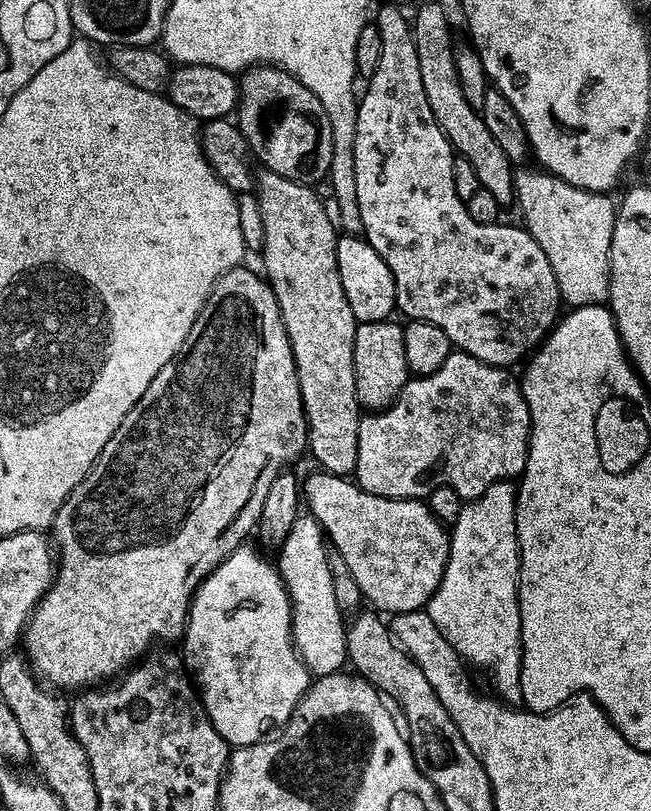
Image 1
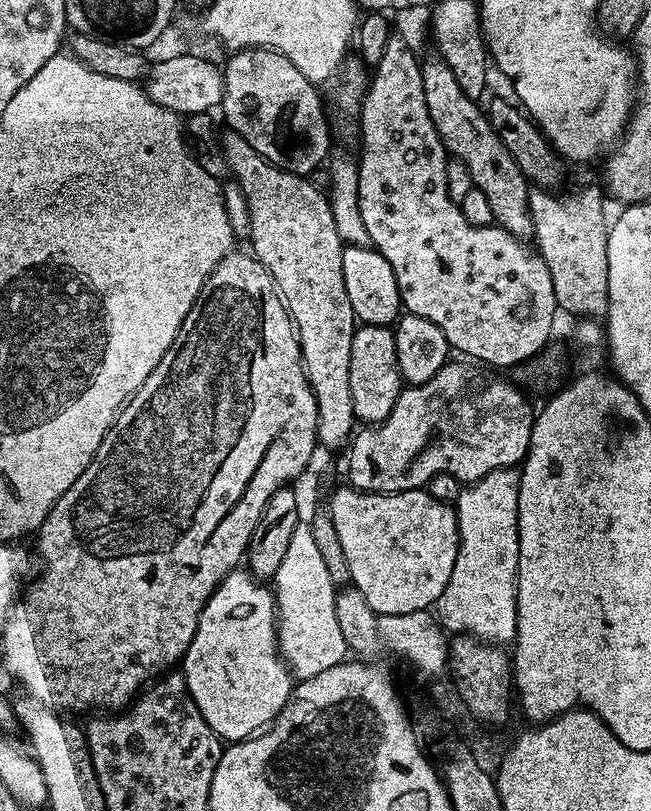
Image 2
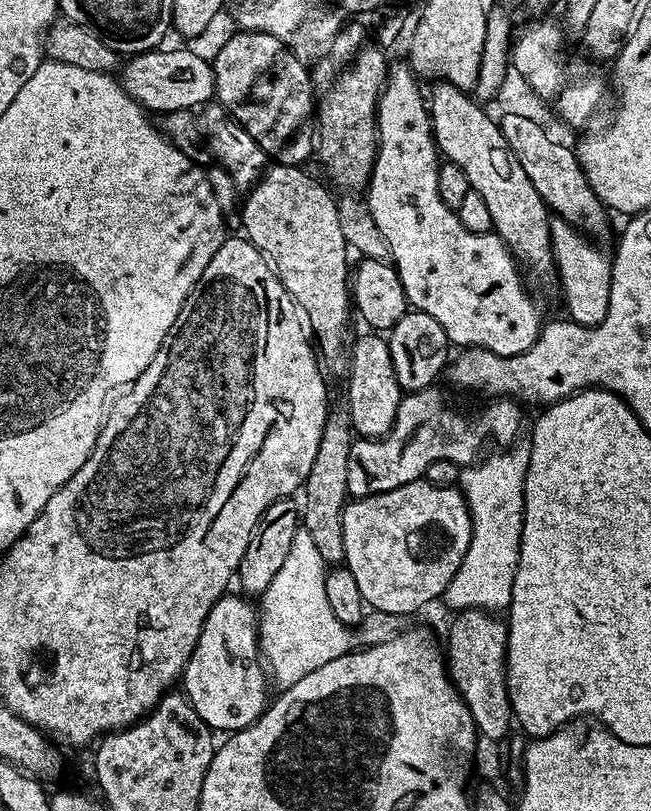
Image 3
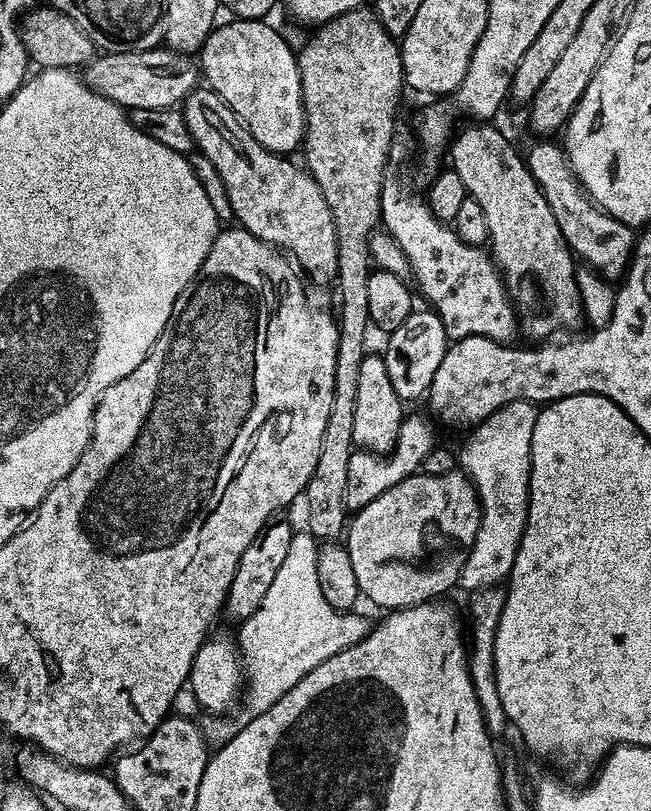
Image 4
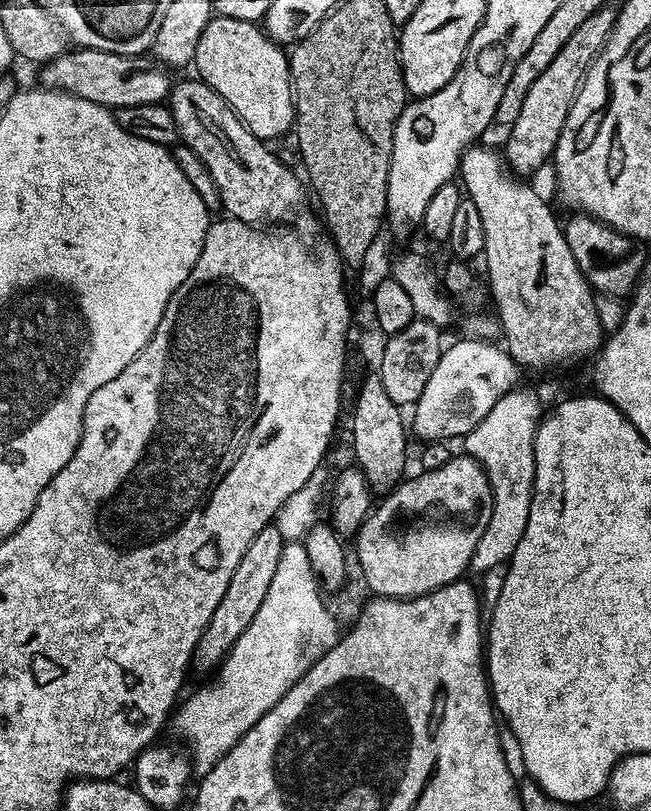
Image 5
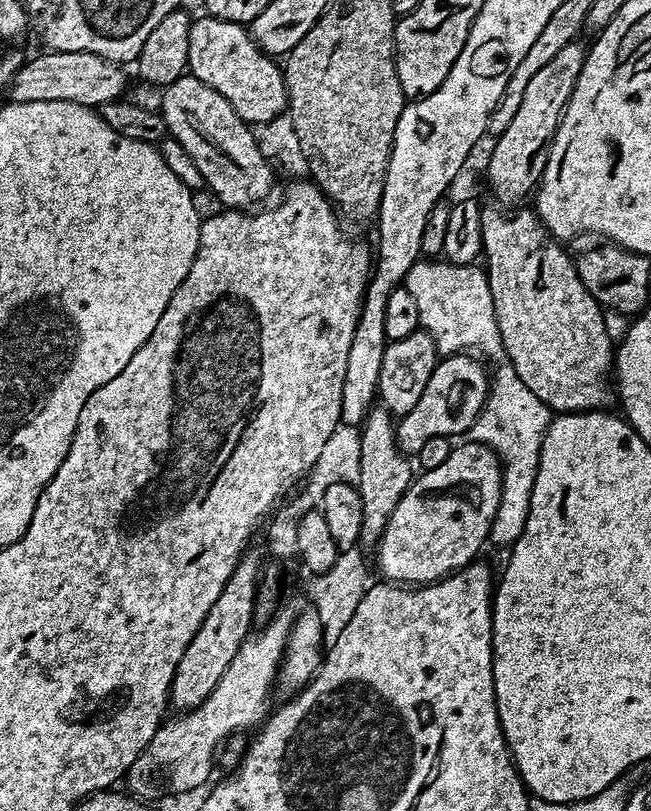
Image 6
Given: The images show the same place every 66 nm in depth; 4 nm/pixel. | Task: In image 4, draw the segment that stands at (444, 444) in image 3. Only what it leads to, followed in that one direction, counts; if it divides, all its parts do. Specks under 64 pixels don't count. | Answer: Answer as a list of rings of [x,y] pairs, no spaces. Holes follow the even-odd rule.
[[[405,415],[402,426],[398,430],[398,442],[387,454],[353,451],[350,467],[346,469],[346,494],[344,495],[344,507],[349,513],[359,512],[370,502],[374,502],[378,494],[390,490],[390,486],[398,486],[398,482],[421,471],[426,454],[430,454],[438,444],[435,434],[432,433],[433,421],[427,415],[425,416]]]

